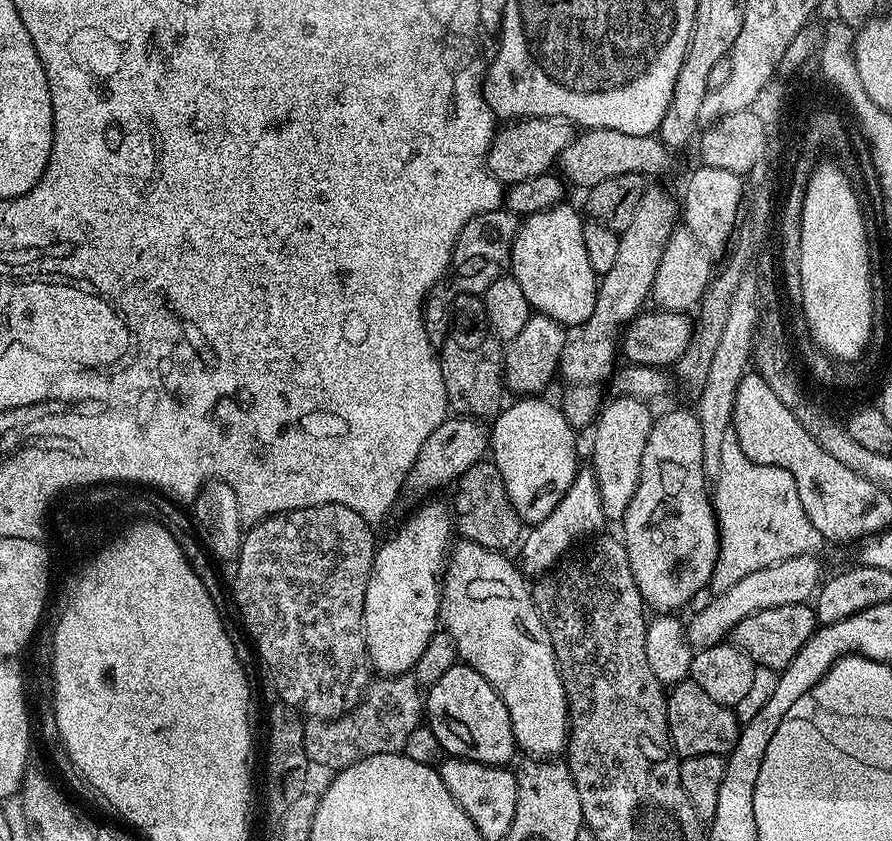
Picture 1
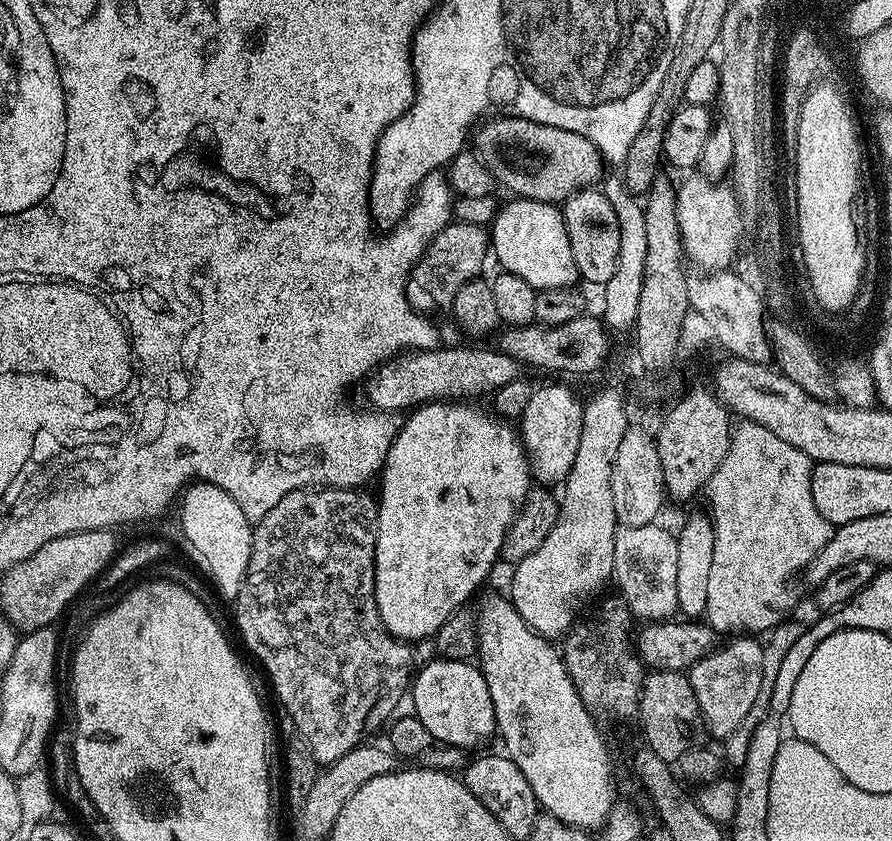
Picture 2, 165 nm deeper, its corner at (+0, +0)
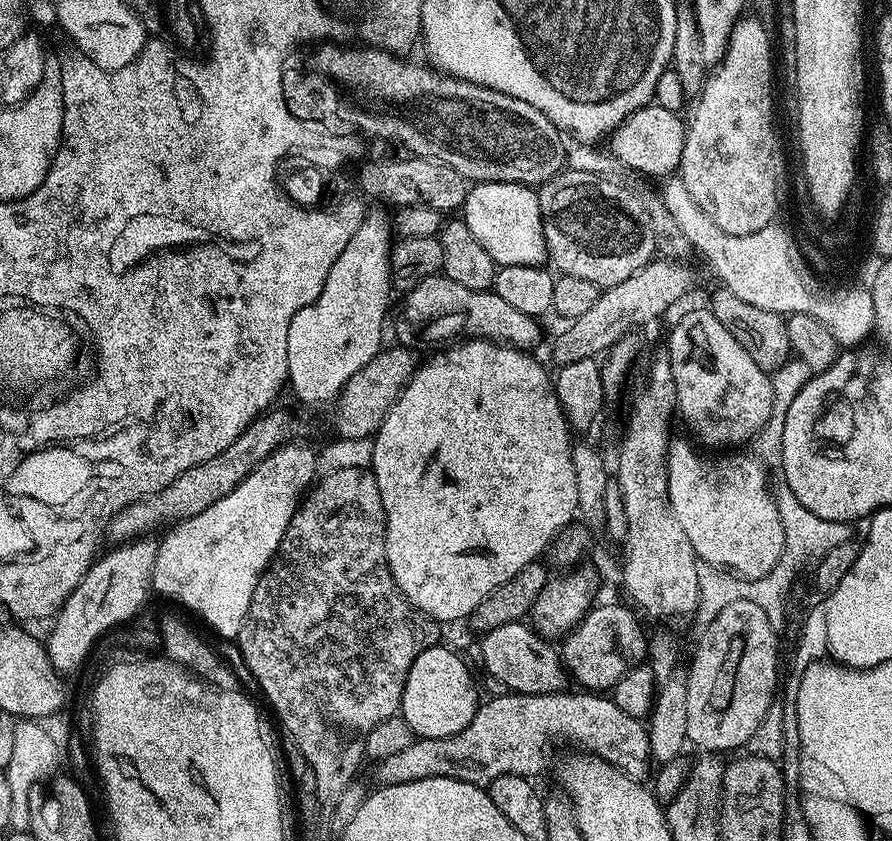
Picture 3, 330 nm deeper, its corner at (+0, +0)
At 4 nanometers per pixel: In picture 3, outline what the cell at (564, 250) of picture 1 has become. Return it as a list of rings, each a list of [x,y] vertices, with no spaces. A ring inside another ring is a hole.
[[[506,182],[473,183],[464,200],[462,219],[470,226],[470,234],[486,246],[486,254],[490,254],[496,265],[538,268],[549,263],[540,198],[535,187]]]

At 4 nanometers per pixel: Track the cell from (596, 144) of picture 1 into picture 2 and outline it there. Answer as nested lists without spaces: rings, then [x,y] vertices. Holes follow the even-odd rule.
[[[496,114],[485,119],[476,130],[474,151],[491,172],[493,181],[497,185],[505,184],[512,194],[525,200],[559,205],[580,189],[595,185],[600,171],[606,168],[590,138],[582,138],[582,134],[570,130],[558,130],[558,126]]]

